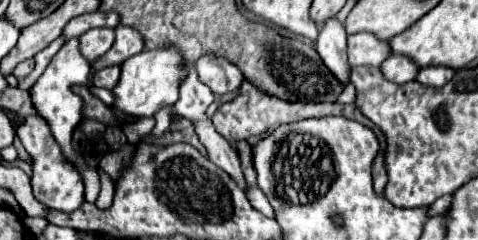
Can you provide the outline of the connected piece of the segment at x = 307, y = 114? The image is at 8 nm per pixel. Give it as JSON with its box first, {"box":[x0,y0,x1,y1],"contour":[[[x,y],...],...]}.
{"box":[212,80,384,146],"contour":[[[244,80],[242,88],[240,88],[240,96],[232,102],[226,102],[220,106],[220,110],[212,116],[212,122],[216,126],[216,130],[228,140],[228,142],[236,142],[236,140],[246,140],[250,136],[264,136],[268,134],[274,126],[278,124],[288,124],[288,122],[298,122],[298,120],[306,120],[306,118],[324,118],[324,116],[346,116],[352,118],[368,128],[374,130],[380,146],[384,142],[384,134],[360,112],[356,110],[354,104],[302,104],[302,102],[284,102],[280,98],[272,98],[268,94],[262,94],[258,88],[254,88],[250,82]]]}

